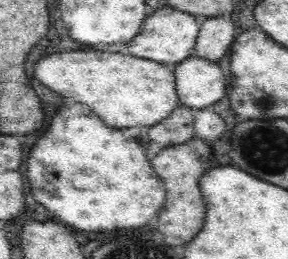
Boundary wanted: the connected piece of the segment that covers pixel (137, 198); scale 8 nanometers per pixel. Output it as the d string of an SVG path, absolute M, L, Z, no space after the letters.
M74 104L70 108L60 108L56 112L48 134L44 134L36 148L32 148L32 156L28 156L28 182L34 198L54 212L68 226L86 230L86 232L112 232L112 230L130 230L146 226L148 220L156 218L164 208L166 188L162 180L150 166L142 146L135 138L124 138L120 130L106 128L104 122L92 114L92 110L84 104Z

